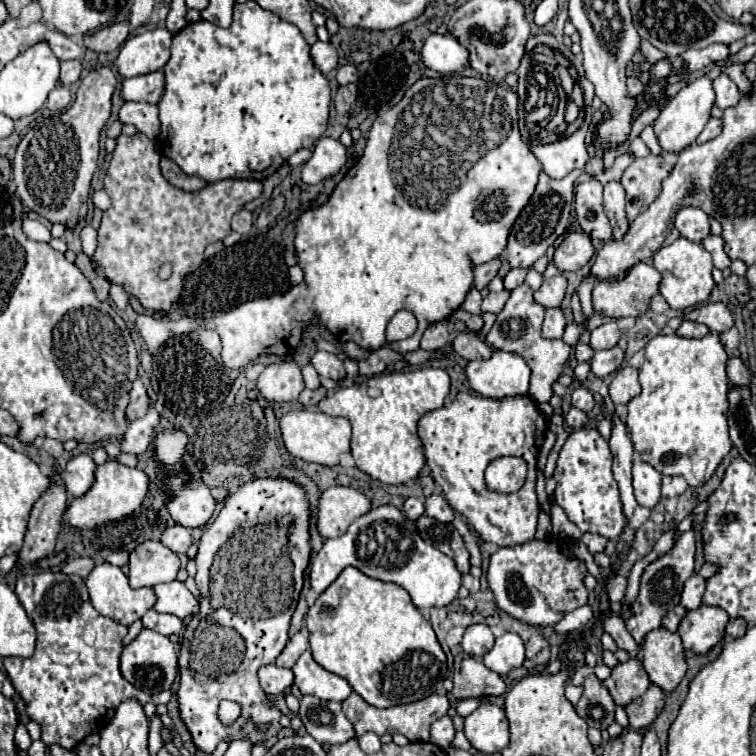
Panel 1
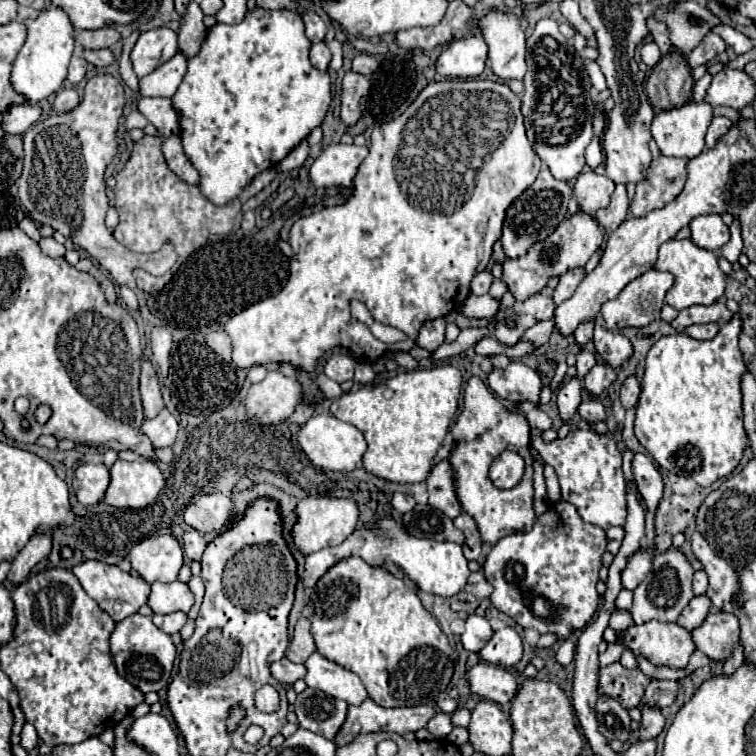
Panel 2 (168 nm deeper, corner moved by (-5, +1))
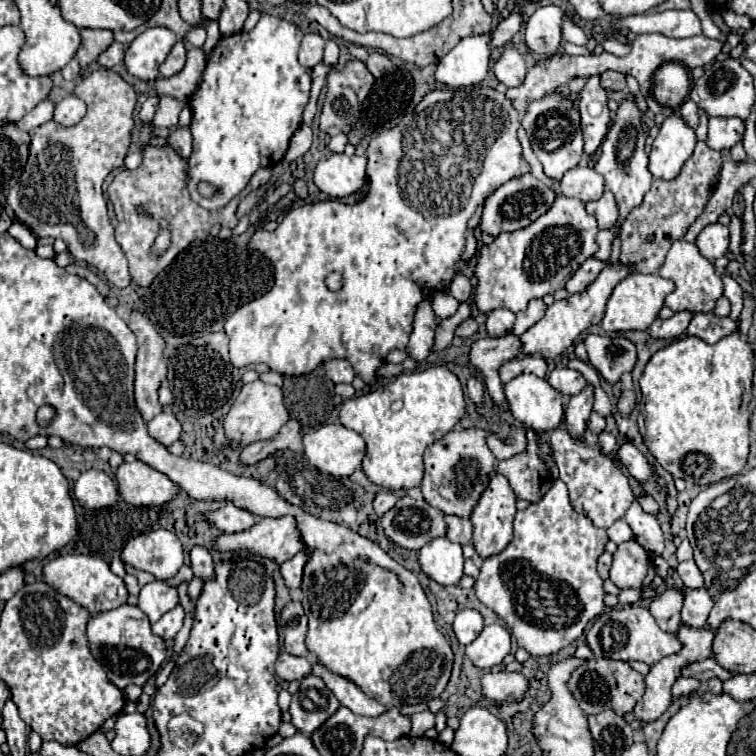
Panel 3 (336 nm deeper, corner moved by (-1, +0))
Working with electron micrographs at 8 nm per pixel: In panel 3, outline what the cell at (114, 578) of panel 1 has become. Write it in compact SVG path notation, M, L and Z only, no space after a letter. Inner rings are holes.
M65 554L49 560L43 566L43 580L59 594L71 598L91 614L99 614L111 608L117 608L127 602L127 588L119 576L115 576L107 562L95 556L83 554Z

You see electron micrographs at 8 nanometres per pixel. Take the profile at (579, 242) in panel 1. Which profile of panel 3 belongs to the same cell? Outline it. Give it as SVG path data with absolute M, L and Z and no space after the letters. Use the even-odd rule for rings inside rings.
M557 196L551 208L535 222L515 232L501 232L495 236L493 244L479 250L475 266L477 286L473 292L475 306L485 314L497 308L521 312L527 308L529 300L565 288L565 282L573 272L577 272L577 268L599 250L595 242L597 230L597 220L587 214L581 200Z

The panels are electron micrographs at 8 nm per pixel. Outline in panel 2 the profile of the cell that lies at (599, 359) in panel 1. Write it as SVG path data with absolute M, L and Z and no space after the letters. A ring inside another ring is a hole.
M599 361L599 363L585 375L583 385L585 385L585 389L587 389L591 395L599 397L599 395L613 383L615 375L617 375L617 369L615 369L615 367L611 367L611 365L605 363L605 361Z

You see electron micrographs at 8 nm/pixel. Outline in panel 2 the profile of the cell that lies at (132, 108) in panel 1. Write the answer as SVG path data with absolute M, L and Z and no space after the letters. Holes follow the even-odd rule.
M141 97L139 111L145 119L157 129L157 135L167 139L179 133L179 121L175 119L175 111L171 111L171 99L165 97Z

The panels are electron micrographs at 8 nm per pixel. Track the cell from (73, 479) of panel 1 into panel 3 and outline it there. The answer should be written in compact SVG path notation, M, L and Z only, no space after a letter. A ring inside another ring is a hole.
M101 470L83 472L73 486L73 494L75 494L77 502L89 510L115 506L119 502L119 492L117 492L115 480L109 478Z

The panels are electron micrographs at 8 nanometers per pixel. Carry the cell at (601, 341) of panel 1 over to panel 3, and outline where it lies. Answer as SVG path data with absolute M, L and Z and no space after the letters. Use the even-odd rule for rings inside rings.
M589 334L585 340L585 348L589 354L591 366L609 382L619 382L623 372L631 372L637 362L637 352L631 340L627 338L611 338Z

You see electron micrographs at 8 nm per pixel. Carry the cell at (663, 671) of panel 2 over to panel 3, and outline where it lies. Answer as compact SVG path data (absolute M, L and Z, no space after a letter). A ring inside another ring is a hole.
M707 658L703 662L695 662L695 664L687 666L683 670L683 676L691 676L691 678L697 678L697 680L705 682L705 680L711 680L711 678L729 680L733 674L729 670L725 670L723 666L719 666L715 658Z

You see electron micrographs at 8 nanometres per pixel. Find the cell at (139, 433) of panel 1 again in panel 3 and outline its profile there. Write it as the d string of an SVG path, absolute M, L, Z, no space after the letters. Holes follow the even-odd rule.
M161 412L147 424L147 428L149 434L163 446L171 446L181 438L181 424L171 412Z

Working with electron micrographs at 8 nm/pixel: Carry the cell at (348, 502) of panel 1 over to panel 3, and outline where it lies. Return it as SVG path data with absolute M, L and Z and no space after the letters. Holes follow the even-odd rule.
M293 516L257 520L255 528L239 534L219 534L211 548L221 552L249 552L271 558L277 564L295 556L295 552L305 550L303 542L299 540L299 530L295 528Z

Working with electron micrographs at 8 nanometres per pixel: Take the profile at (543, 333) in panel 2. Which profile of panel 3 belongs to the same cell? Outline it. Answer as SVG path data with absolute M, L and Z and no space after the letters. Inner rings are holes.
M507 334L501 338L481 338L475 340L469 352L469 362L483 374L485 388L493 402L501 404L501 410L509 410L503 394L503 382L499 380L499 368L517 358L519 354L519 338L515 334Z

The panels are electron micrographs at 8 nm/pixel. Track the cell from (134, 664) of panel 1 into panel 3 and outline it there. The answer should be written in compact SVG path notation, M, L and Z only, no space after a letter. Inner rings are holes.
M121 604L113 610L93 614L87 622L87 640L93 658L103 666L107 678L121 690L129 684L143 686L151 676L157 674L159 666L167 660L167 648L163 638L151 632L147 616L131 604Z

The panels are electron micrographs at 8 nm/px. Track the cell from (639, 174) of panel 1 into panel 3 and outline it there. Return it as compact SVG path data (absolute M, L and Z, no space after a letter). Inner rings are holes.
M697 142L693 156L683 164L675 180L653 180L645 200L621 226L621 262L641 274L651 274L661 268L665 256L675 240L681 240L697 216L705 210L711 192L715 190L721 174L721 154L705 142Z

